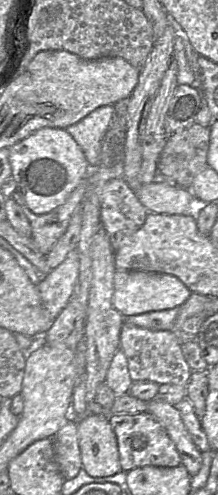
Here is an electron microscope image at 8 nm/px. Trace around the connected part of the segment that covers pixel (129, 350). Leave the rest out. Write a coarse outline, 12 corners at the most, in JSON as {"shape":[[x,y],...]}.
{"shape":[[124,322],[133,382],[187,386],[192,370],[172,331]]}

